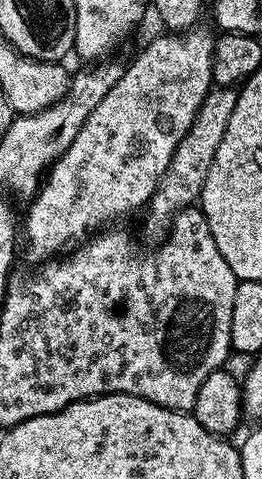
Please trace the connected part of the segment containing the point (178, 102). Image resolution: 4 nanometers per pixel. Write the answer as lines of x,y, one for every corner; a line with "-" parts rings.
193,27
183,31
172,31
164,35
168,37
154,38
133,59
132,65
130,61
130,64
125,68
122,79
118,79
118,83
114,83
114,87
110,87
110,91
106,91
106,99
102,99
102,103
98,103
98,107
94,107
94,111
90,111
90,115
86,119
82,131
78,131
78,139
74,139
74,143
70,143
70,147
66,147
63,155
52,164
52,168
48,170
40,189
36,192
36,196
31,198
29,205
32,206
28,209
28,218
25,221
23,218
22,221
23,232
24,229
28,232
28,253
36,260
36,263
43,263
55,258
57,255
63,254
69,247
83,242
89,235
103,230
109,223
119,222
116,221
119,217
124,217
127,213
134,212
135,209
143,210
147,206
148,200
151,199
154,191
158,187
158,179
162,179
162,171
166,171
166,167
170,167
170,159
174,155
174,147
178,147
178,143
182,143
182,135
186,135
186,131
190,131
190,127
194,123
194,119
198,115
198,111
202,107
206,95
214,88
212,79
212,56
218,51
216,37
200,28

